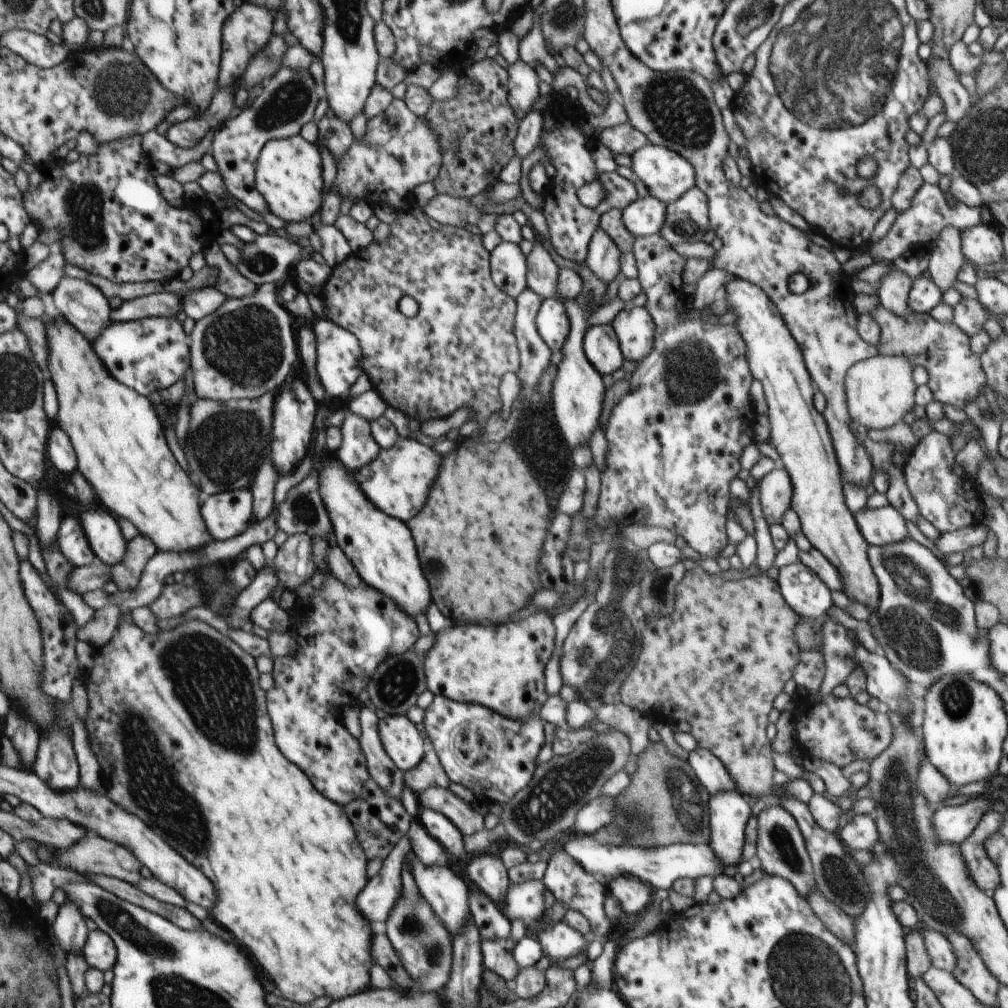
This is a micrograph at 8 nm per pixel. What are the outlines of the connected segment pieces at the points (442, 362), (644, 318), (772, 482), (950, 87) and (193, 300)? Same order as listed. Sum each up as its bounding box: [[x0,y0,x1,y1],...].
[[320,203,519,432],[612,305,656,364],[759,465,793,525],[928,57,972,122],[183,286,226,321]]

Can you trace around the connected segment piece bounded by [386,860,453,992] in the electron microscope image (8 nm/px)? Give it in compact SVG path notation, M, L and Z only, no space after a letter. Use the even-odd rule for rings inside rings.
M406 860L402 867L402 882L402 898L388 916L388 938L398 950L398 956L408 974L412 974L416 980L416 986L426 992L440 990L450 980L453 934L438 920L436 914L432 914L432 906L422 896Z

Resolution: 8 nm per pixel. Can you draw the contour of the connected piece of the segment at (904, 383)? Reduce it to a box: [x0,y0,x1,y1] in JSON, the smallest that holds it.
[845,355,918,433]

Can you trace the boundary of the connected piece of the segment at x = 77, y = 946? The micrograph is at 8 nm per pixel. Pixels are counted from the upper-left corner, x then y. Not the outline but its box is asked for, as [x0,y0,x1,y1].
[52,900,86,953]

